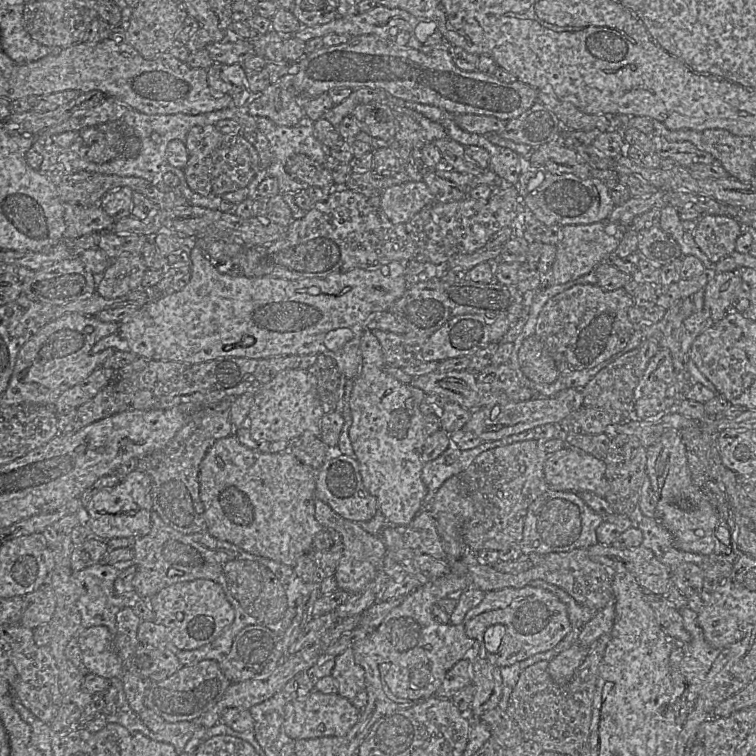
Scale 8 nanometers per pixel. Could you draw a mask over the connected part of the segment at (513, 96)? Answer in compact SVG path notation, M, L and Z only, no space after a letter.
M375 35L351 37L345 44L324 46L299 60L295 91L302 100L335 88L384 89L394 97L437 106L455 115L494 116L504 122L520 116L537 101L538 96L536 88L518 80L505 83L493 75L458 68L448 48L425 53Z

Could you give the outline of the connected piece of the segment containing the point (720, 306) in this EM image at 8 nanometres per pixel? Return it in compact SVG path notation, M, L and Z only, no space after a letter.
M736 271L711 275L704 287L703 309L708 311L713 322L721 320L731 310L735 288L742 282Z

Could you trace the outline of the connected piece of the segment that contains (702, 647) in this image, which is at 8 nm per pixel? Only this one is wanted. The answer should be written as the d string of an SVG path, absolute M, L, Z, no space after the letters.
M689 607L680 611L684 628L690 634L690 641L683 645L684 656L679 666L686 681L686 689L681 695L683 702L695 702L714 661L722 649L712 647L704 638L698 624L697 613Z

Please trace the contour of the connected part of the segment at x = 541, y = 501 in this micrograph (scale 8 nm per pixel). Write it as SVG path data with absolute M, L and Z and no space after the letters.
M548 489L529 506L522 540L519 543L522 554L568 552L574 549L587 549L598 543L596 529L603 517L593 511L575 492Z

